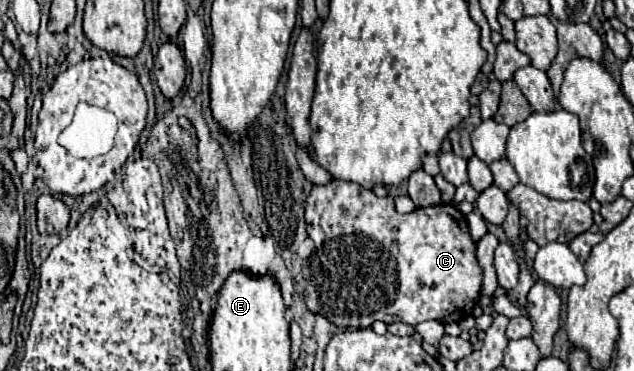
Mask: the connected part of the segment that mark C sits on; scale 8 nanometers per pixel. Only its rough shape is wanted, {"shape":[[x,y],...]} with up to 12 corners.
{"shape":[[360,184],[304,204],[312,314],[460,322],[482,270],[466,216]]}

